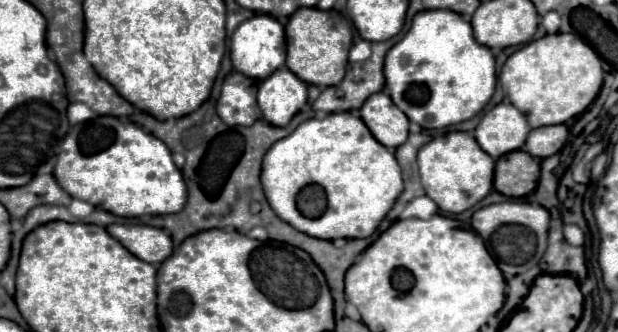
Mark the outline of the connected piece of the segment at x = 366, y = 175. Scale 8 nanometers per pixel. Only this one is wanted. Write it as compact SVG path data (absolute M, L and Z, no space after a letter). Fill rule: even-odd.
M348 111L332 113L326 115L324 119L308 119L300 123L292 135L274 143L274 147L270 147L262 159L260 183L270 207L282 221L290 223L300 233L326 241L334 241L338 237L344 239L370 237L380 227L380 223L384 221L384 217L388 215L388 211L392 209L392 205L396 203L398 195L404 189L402 171L394 153L374 139L374 135L360 117L354 117ZM308 183L318 183L328 193L328 209L318 219L308 219L296 209L296 195Z

